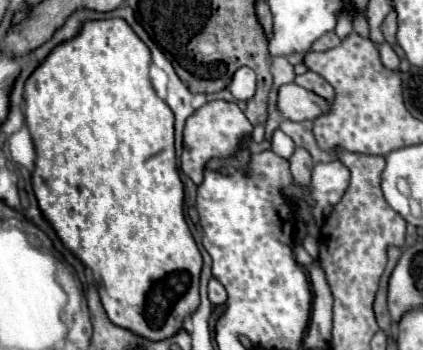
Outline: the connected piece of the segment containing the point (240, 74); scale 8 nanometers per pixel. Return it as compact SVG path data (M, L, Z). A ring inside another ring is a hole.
M240 67L234 73L228 89L234 95L234 99L238 99L238 101L250 101L254 97L254 93L256 93L256 75L248 67Z

